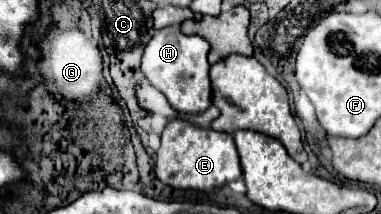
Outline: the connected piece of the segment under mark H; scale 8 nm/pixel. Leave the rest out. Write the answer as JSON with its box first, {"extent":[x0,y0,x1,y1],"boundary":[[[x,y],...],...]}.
{"extent":[141,25,213,115],"boundary":[[[169,25],[157,29],[147,43],[141,59],[141,73],[155,89],[167,97],[173,109],[193,115],[195,111],[205,111],[213,103],[207,53],[209,43],[205,43],[205,39],[199,35],[185,35],[177,25]]]}

